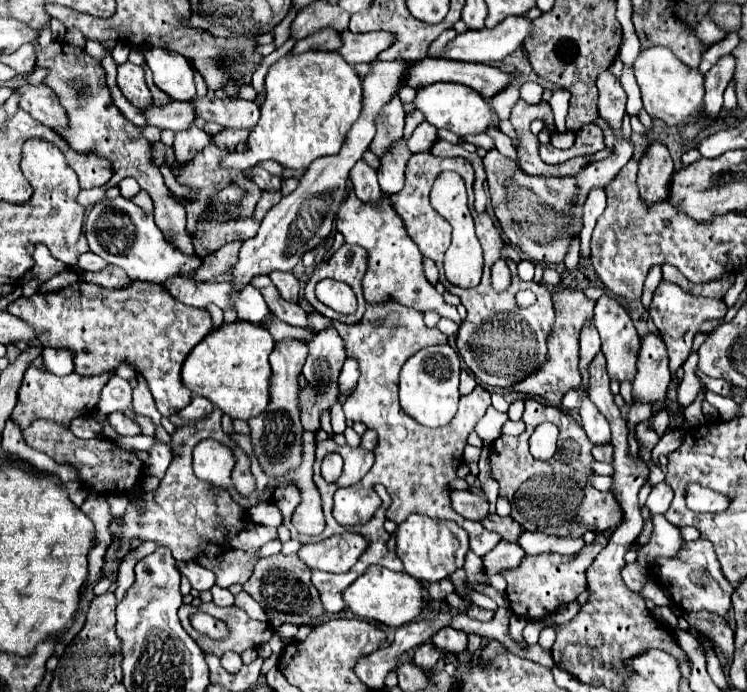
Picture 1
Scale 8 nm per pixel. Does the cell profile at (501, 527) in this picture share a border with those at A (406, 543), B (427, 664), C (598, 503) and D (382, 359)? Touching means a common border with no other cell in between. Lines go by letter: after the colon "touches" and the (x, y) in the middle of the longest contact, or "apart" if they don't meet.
A: apart
B: apart
C: touches (517, 522)
D: touches (491, 530)

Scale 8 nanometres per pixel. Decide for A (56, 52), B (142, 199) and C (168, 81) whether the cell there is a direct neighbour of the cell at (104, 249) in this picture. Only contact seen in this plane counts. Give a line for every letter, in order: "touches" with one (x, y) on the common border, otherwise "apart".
A: touches (181, 251)
B: touches (139, 207)
C: apart

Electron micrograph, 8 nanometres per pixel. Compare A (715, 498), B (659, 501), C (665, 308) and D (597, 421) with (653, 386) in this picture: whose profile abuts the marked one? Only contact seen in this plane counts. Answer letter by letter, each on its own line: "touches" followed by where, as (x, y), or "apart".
A: apart
B: apart
C: touches (667, 353)
D: apart

